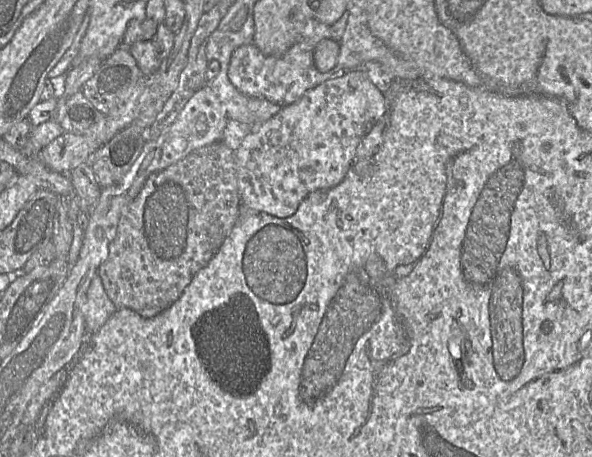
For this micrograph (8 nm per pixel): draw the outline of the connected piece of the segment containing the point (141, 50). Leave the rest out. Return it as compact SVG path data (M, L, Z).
M162 22L151 39L138 40L128 48L144 76L151 76L159 68L173 47L174 36L175 33Z

